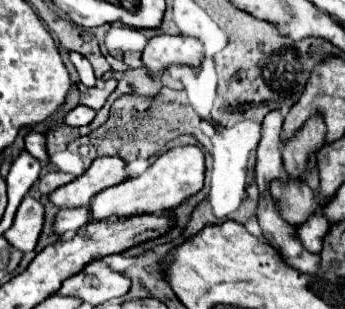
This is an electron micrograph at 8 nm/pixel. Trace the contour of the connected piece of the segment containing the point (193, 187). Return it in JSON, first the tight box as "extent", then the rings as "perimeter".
{"extent":[89,146,205,220],"perimeter":[[[195,146],[173,148],[161,154],[141,176],[129,178],[117,186],[101,190],[89,202],[89,216],[91,220],[107,220],[107,218],[129,218],[129,216],[143,216],[143,214],[161,214],[179,206],[183,200],[193,196],[203,188],[205,176],[205,162],[203,150]]]}

